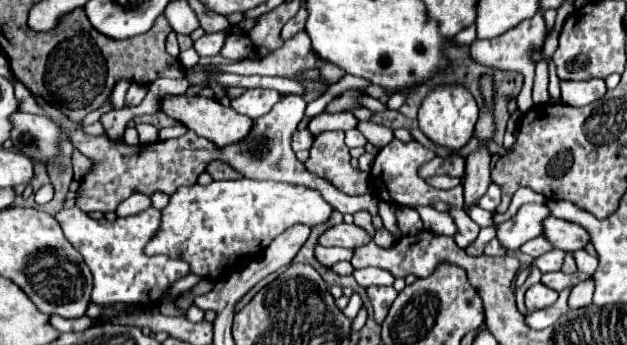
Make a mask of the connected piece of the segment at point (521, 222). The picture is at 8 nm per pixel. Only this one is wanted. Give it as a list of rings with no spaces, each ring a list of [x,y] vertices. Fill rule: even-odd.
[[[523,205],[517,215],[505,223],[495,225],[497,227],[497,239],[507,251],[519,249],[523,243],[527,243],[533,237],[543,235],[541,221],[549,217],[547,205]]]

